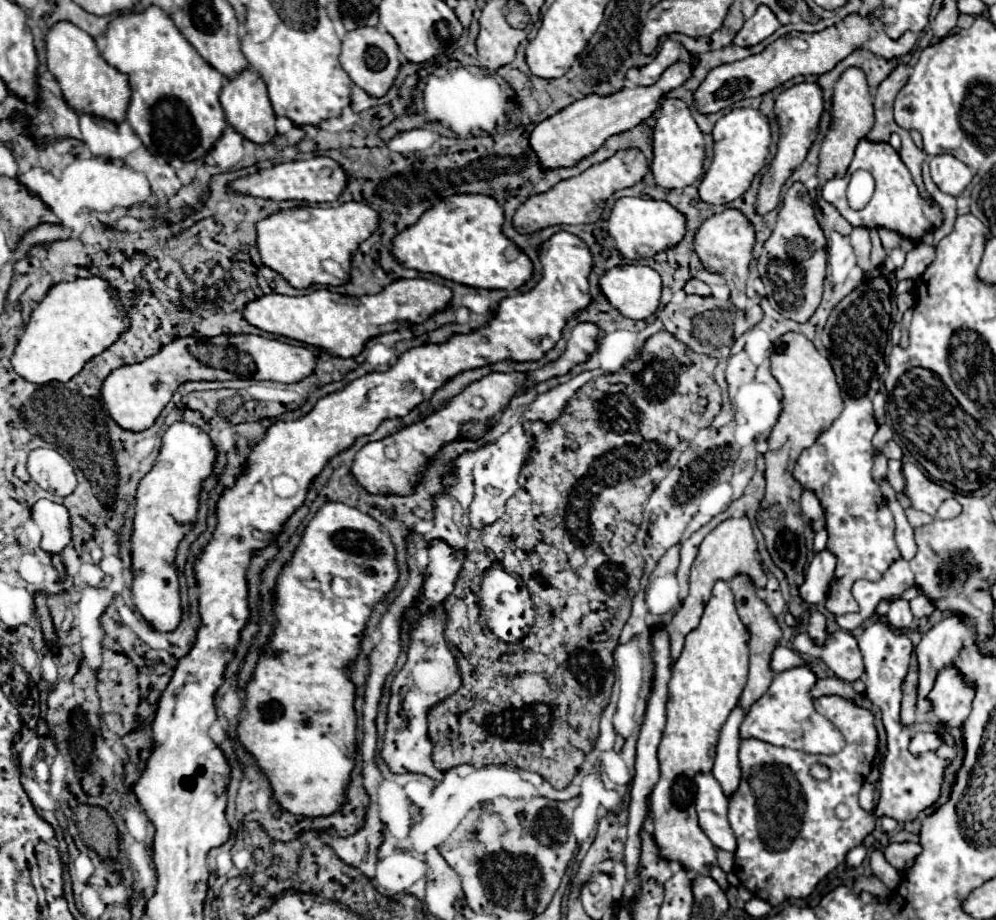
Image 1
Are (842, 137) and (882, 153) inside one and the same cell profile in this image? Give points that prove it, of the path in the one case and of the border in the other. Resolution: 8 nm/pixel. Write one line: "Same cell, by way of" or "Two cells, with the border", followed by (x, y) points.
Two cells, with the border (821, 184), (827, 183), (834, 177), (845, 176), (853, 161), (857, 144), (867, 137)

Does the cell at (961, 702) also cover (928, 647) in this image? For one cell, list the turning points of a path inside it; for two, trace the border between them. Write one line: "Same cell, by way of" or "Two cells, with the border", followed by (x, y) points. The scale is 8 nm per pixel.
Two cells, with the border (929, 713), (932, 706), (928, 695), (933, 689), (937, 674), (951, 665)

